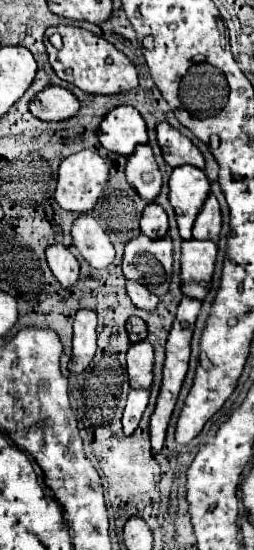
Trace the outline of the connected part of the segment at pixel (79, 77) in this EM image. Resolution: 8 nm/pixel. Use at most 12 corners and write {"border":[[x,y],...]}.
{"border":[[77,26],[47,30],[61,80],[89,94],[137,88],[137,70],[105,38]]}

